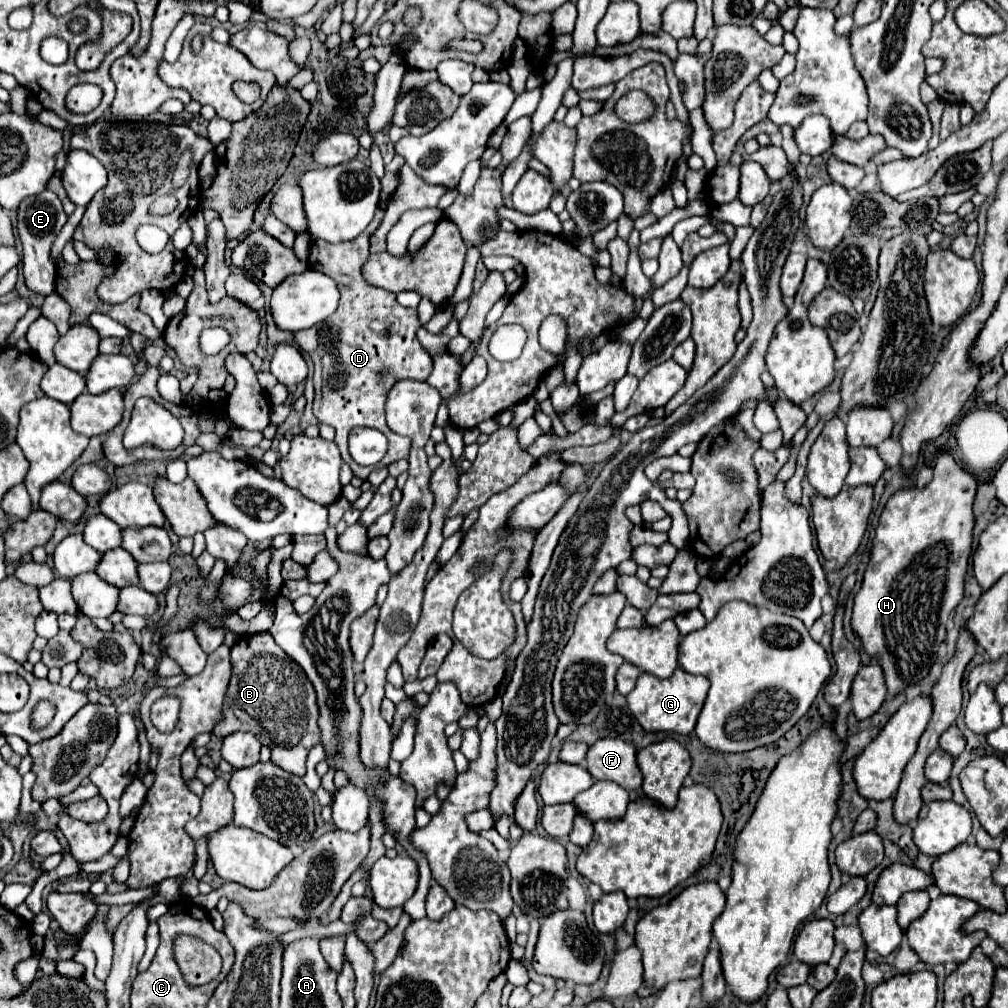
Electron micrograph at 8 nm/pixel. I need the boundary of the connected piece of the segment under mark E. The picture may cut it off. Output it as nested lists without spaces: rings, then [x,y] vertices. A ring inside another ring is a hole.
[[[43,191],[41,195],[29,197],[21,203],[19,211],[19,239],[23,243],[23,275],[25,275],[25,285],[31,293],[35,295],[51,295],[55,293],[55,265],[49,261],[49,249],[61,231],[61,227],[67,221],[67,215],[63,211],[63,205],[59,197],[53,191]]]

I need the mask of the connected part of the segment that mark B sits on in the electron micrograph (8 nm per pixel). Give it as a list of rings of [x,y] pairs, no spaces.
[[[263,631],[245,641],[237,641],[231,649],[233,677],[225,697],[225,719],[215,727],[215,735],[225,739],[235,731],[253,733],[263,745],[271,747],[271,761],[281,769],[303,777],[307,753],[321,739],[317,725],[319,707],[311,681],[305,671]]]

